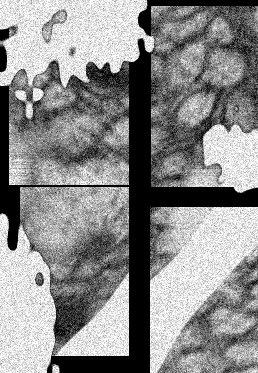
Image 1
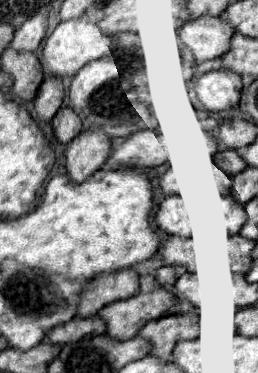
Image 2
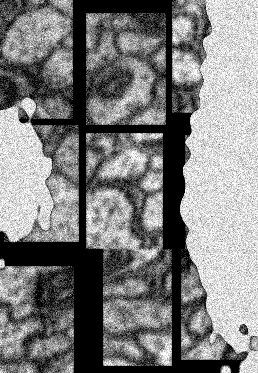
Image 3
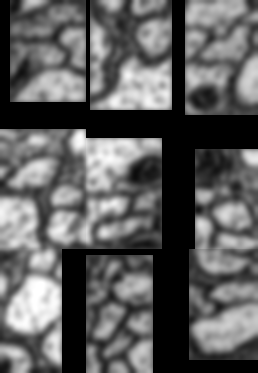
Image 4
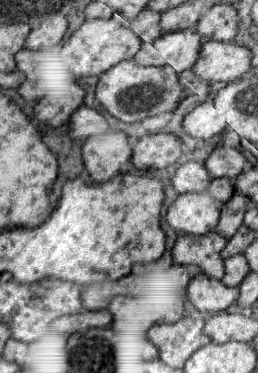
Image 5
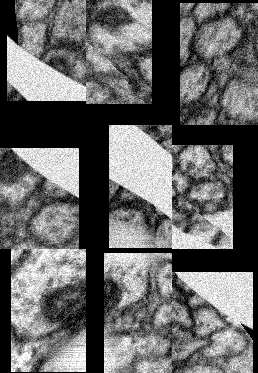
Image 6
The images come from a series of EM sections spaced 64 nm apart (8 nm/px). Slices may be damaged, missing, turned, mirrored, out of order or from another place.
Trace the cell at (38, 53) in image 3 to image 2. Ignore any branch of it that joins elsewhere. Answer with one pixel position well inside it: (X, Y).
(72, 45)

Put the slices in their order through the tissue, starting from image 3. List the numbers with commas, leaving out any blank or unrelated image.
3, 6, 4, 1, 5, 2

